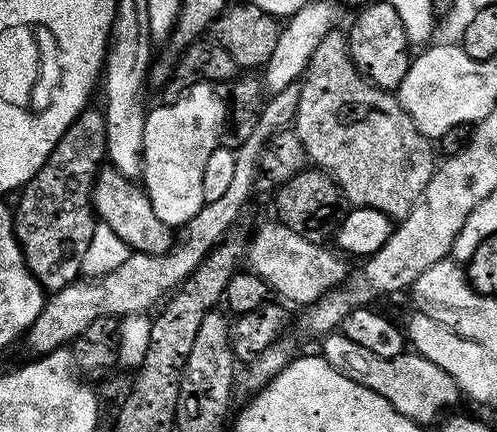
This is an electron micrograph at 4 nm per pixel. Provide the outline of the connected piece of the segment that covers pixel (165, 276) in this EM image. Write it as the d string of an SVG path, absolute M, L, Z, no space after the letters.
M297 83L286 85L281 92L271 95L269 99L262 105L262 113L256 122L256 130L252 130L252 134L248 134L248 138L234 153L236 158L236 171L232 174L232 182L228 185L228 191L221 198L216 198L216 202L206 202L197 214L191 218L184 229L181 231L182 237L177 237L176 243L164 254L144 254L143 252L131 251L128 258L124 258L124 262L120 262L120 266L116 266L116 270L108 270L108 274L103 276L88 276L73 280L68 286L64 286L59 292L53 293L43 303L42 309L38 317L32 322L30 328L24 333L24 341L31 348L31 353L45 354L54 352L55 349L69 345L80 334L80 330L84 330L84 326L98 324L105 321L105 316L118 316L117 318L125 318L128 316L136 316L139 314L149 313L151 310L165 297L167 294L179 287L189 276L196 270L196 266L200 266L202 259L210 253L210 249L235 227L234 224L238 220L238 215L242 212L242 207L246 204L246 199L250 196L250 191L254 188L254 179L260 176L259 160L262 152L265 151L267 141L273 139L275 135L282 129L289 129L294 123L294 116L298 113L300 106L300 87Z

